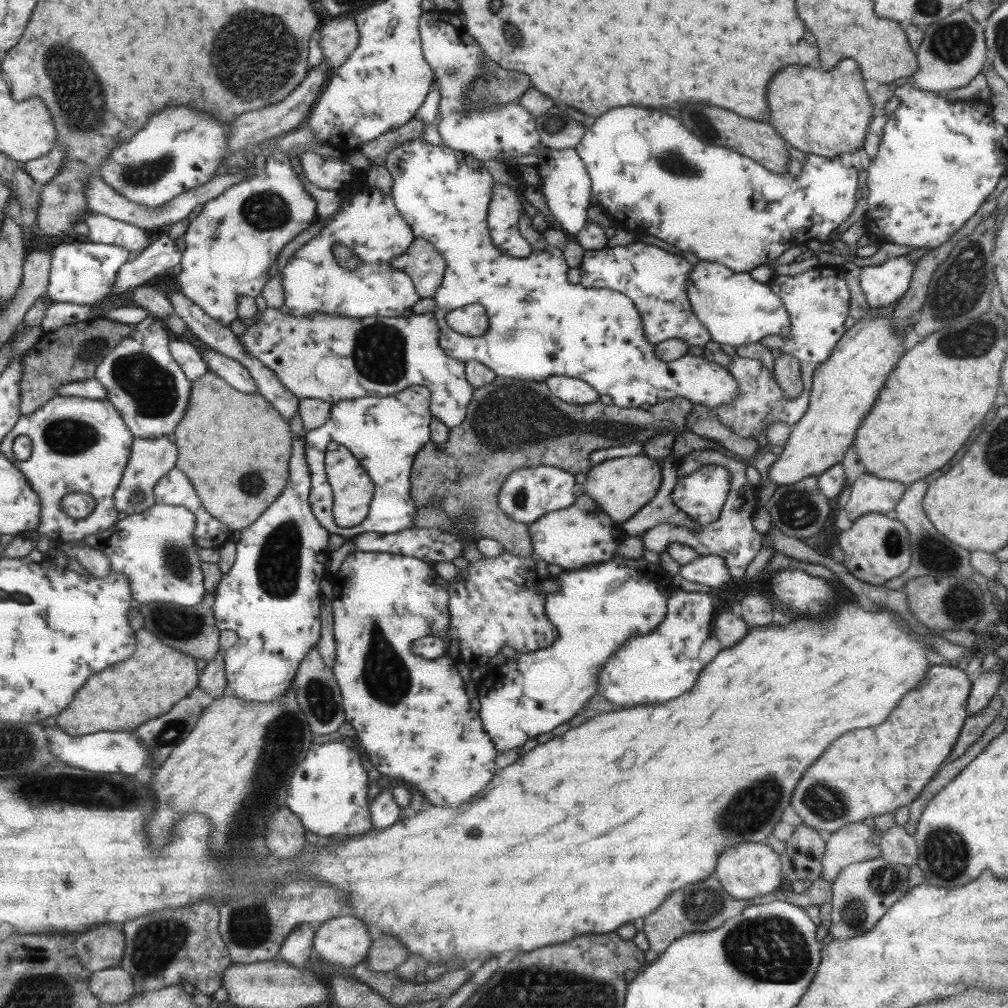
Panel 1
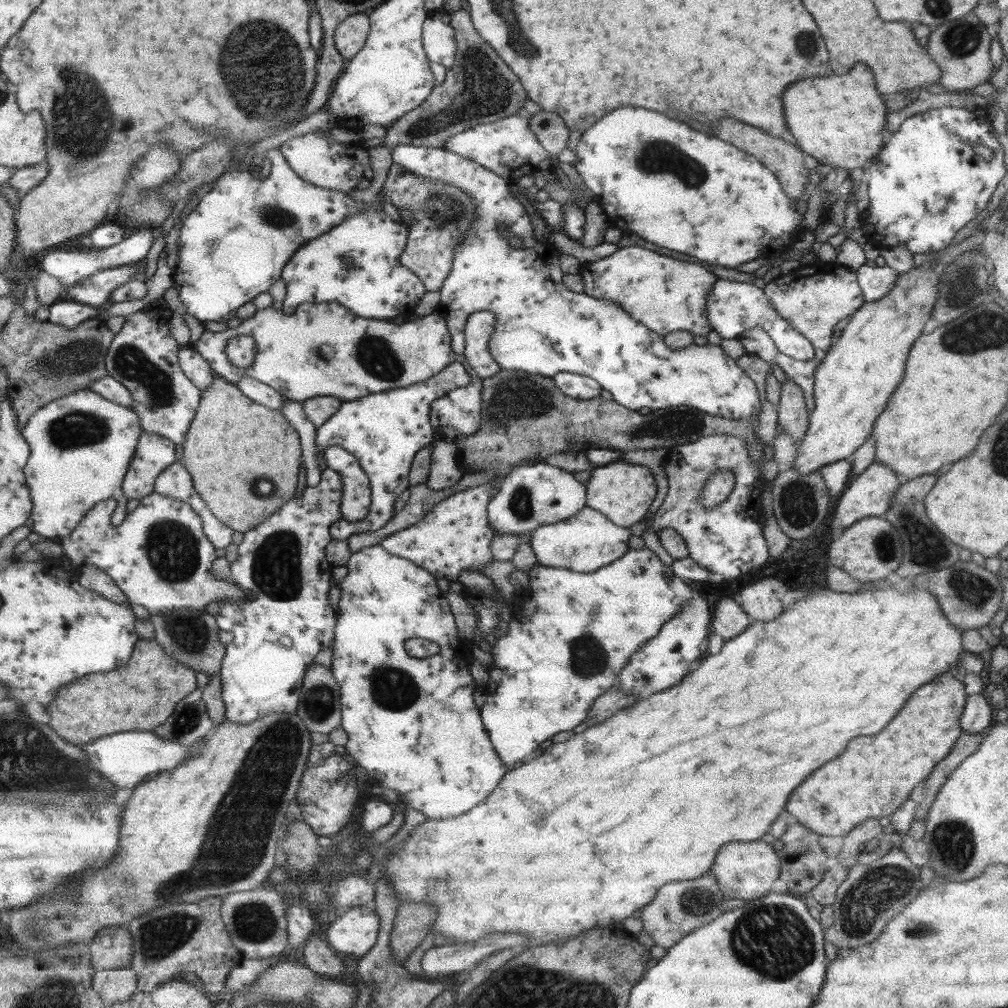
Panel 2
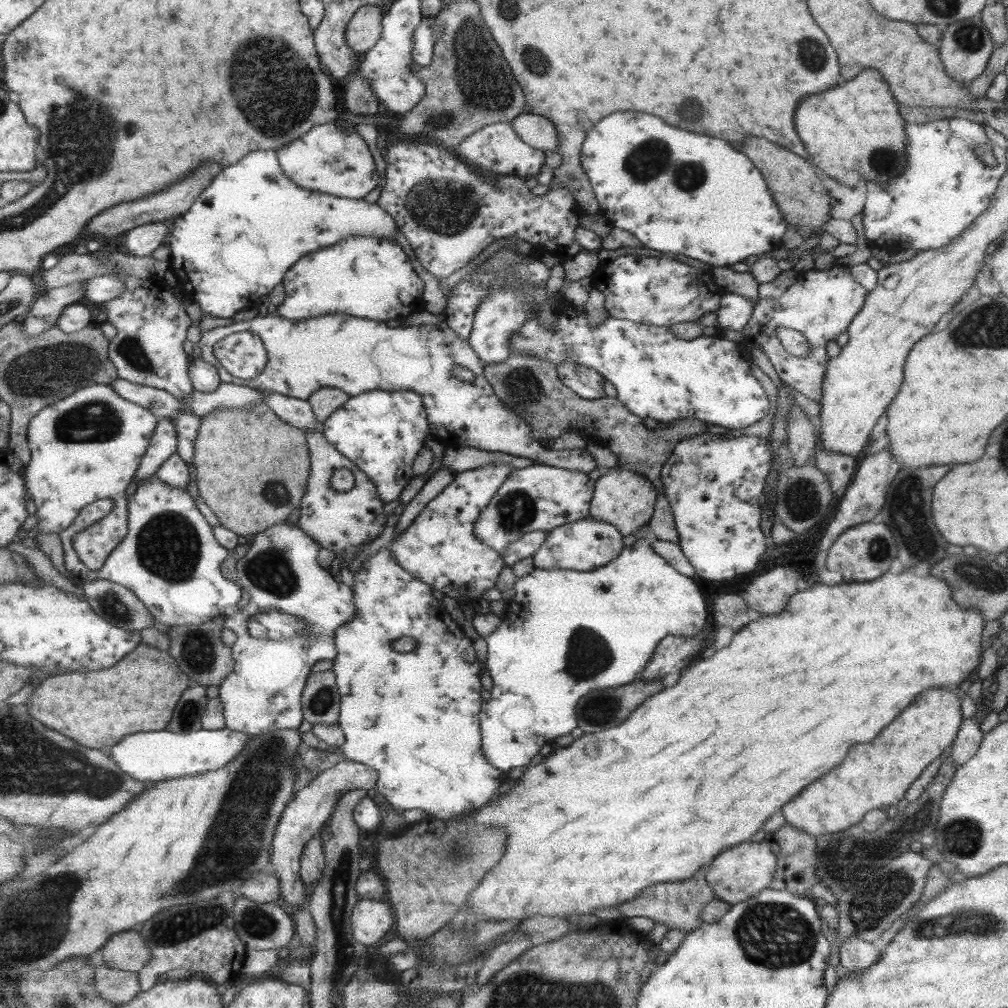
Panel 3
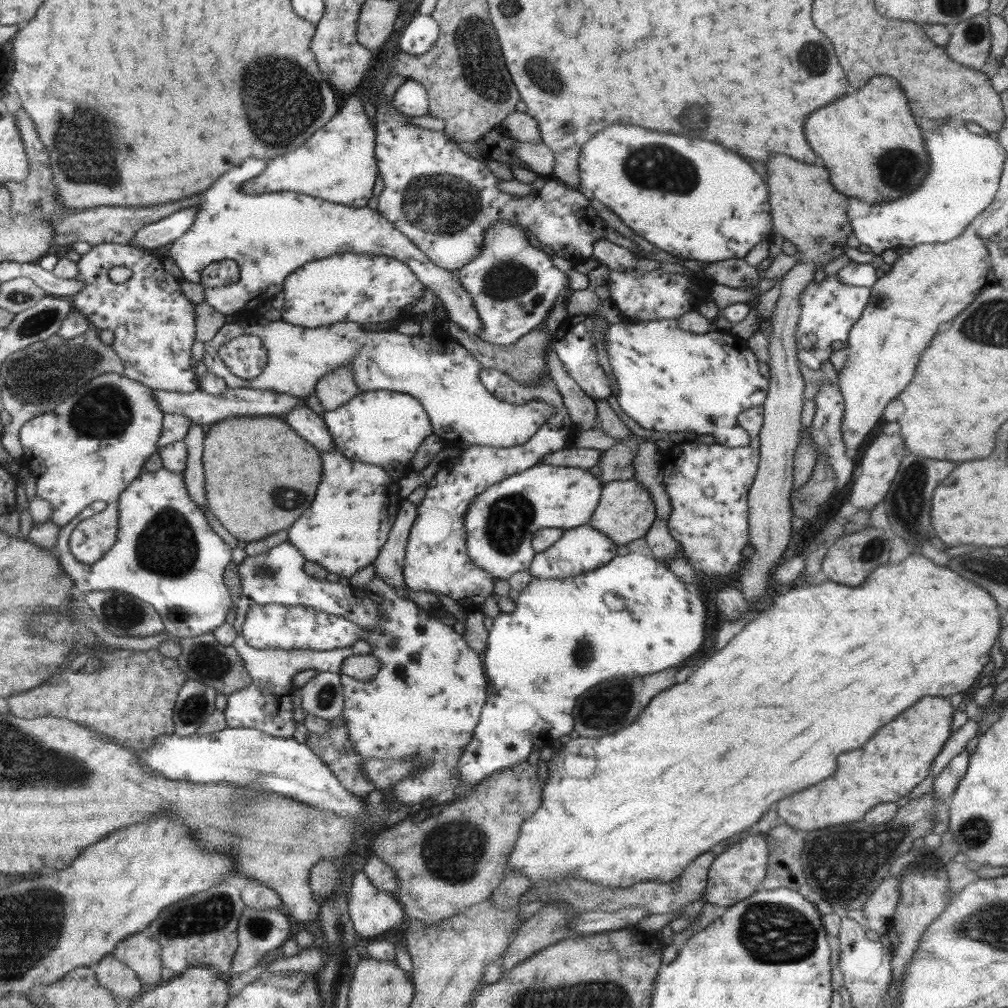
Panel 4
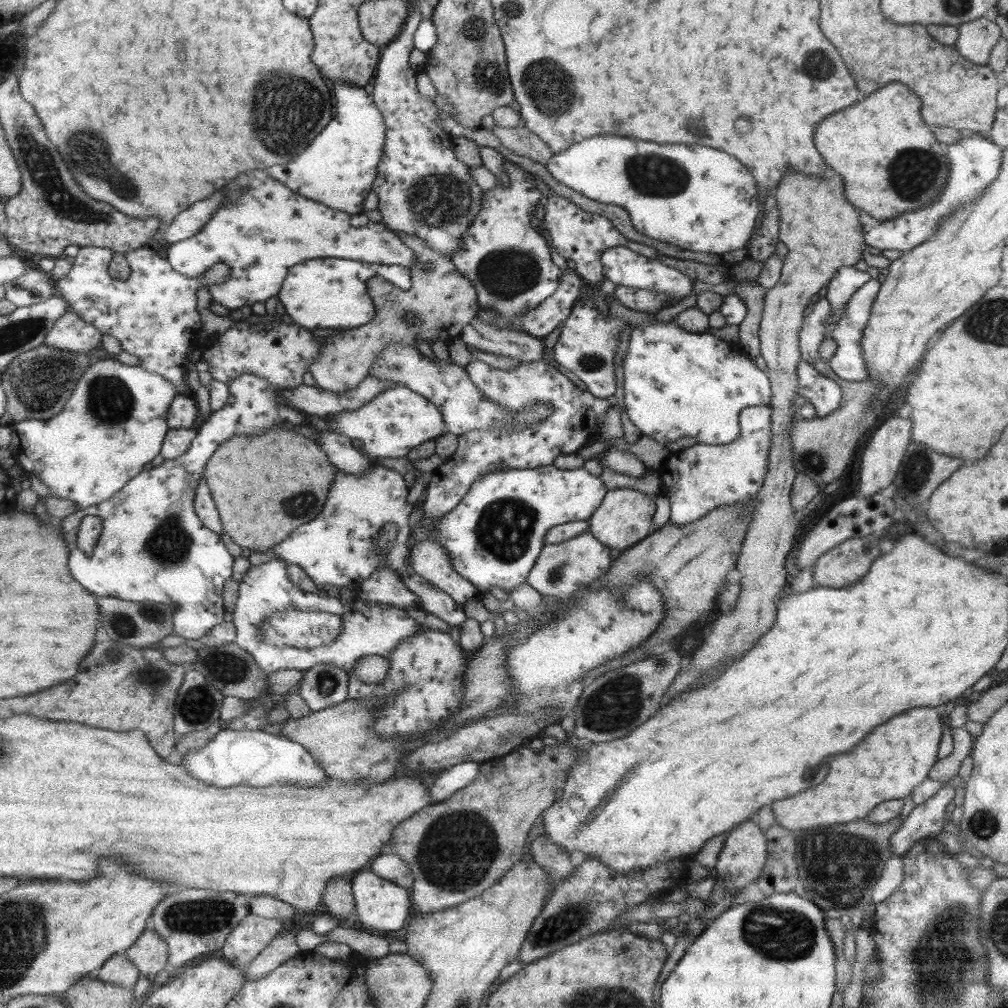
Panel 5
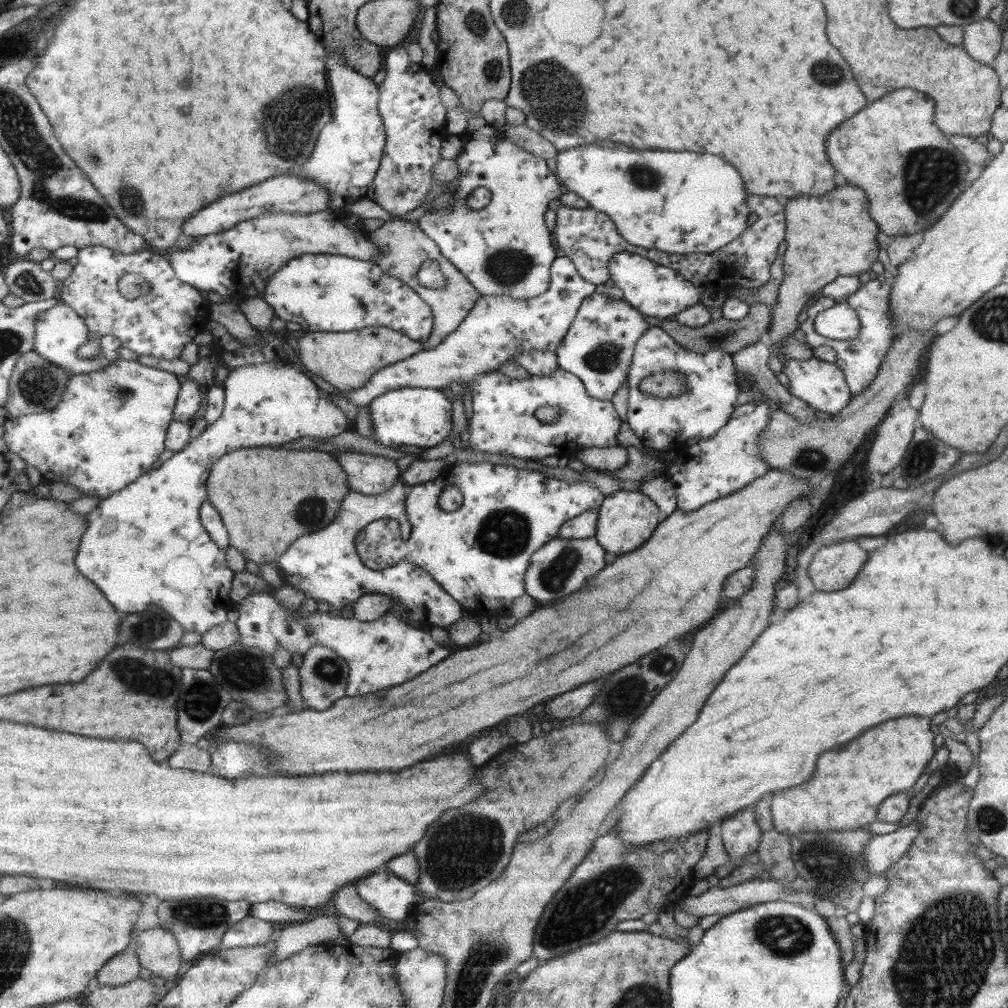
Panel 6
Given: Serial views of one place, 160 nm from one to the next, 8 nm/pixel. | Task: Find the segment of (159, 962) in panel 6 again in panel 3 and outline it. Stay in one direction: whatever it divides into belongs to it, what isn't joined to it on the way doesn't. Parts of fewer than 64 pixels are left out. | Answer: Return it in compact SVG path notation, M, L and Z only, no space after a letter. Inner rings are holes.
M134 929L112 935L100 951L104 965L128 972L137 973L152 958L148 946Z

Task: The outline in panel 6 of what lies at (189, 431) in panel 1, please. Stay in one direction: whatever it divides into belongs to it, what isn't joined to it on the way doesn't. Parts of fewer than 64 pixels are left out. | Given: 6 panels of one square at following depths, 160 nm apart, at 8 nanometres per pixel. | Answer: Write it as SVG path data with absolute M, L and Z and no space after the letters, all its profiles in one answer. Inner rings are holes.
M270 446L242 448L220 457L210 469L208 500L220 512L230 534L230 544L257 565L272 562L302 534L326 528L349 493L347 474L336 458L318 450L274 450ZM296 462L296 466L292 466ZM282 470L288 480L282 478ZM280 486L292 488L280 488ZM254 492L254 508L252 508ZM290 530L290 536L288 532Z

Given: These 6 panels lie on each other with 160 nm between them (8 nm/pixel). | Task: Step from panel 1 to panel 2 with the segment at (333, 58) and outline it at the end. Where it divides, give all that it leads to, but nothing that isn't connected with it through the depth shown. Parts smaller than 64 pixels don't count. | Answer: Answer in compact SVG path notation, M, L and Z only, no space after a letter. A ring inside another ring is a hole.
M366 13L348 16L336 27L335 45L346 62L352 60L356 53L362 50L369 32L370 20Z

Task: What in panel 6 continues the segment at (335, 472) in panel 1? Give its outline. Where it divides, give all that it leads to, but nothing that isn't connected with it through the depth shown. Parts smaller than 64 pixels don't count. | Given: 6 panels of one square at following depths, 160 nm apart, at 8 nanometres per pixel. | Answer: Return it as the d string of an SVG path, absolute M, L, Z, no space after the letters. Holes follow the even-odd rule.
M399 479L388 489L374 496L364 496L349 489L340 505L340 511L335 520L318 532L306 534L300 542L294 542L284 554L277 558L281 571L285 574L287 584L297 586L307 598L321 603L331 611L338 613L346 606L353 605L363 594L385 594L396 601L394 611L405 620L416 622L422 628L440 627L447 629L453 622L462 618L463 608L425 571L410 562L403 560L391 569L375 571L360 560L355 549L354 540L358 533L373 520L394 518L400 524L401 536L405 541L410 538L411 524L406 512L406 496L410 485Z

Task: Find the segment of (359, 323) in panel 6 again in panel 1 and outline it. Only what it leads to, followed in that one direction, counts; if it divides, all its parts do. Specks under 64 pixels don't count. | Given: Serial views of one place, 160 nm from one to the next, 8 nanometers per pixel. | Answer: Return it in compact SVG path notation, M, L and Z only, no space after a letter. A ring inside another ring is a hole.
M368 185L368 188L364 188L364 192L356 193L350 202L342 204L333 218L325 224L328 226L324 226L318 238L314 238L312 242L306 242L306 245L300 246L292 257L284 259L284 268L281 269L282 286L288 314L301 317L326 312L326 314L354 316L354 318L374 315L392 318L409 313L414 304L419 301L419 296L412 279L404 271L394 268L392 260L406 254L412 242L416 240L416 236L395 207L393 197Z

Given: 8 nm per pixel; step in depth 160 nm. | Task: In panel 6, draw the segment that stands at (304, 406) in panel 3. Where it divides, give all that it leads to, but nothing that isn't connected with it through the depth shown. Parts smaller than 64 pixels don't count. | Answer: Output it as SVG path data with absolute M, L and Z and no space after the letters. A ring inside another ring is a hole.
M338 451L336 460L347 474L347 485L354 492L374 496L388 490L401 476L396 461L379 455Z

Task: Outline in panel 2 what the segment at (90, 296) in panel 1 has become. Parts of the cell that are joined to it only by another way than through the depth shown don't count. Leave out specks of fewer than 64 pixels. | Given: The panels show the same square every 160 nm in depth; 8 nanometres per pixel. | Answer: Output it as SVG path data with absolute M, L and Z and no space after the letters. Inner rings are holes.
M130 230L128 236L126 236L122 242L117 243L114 246L106 246L104 249L92 246L91 249L88 248L87 252L64 252L64 250L54 250L54 252L50 252L50 254L46 254L46 256L44 256L42 267L48 274L59 278L62 291L70 290L70 288L74 288L76 284L84 282L83 280L85 278L89 278L89 276L99 273L101 270L127 266L128 264L134 264L138 261L146 260L148 251L150 250L153 243L154 240L152 237L152 231Z

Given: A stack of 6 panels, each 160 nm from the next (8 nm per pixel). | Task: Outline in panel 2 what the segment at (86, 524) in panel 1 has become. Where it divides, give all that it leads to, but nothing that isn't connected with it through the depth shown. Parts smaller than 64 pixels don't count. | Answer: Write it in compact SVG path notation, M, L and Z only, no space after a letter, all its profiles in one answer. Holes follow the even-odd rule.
M80 389L76 392L64 395L62 398L57 398L56 400L50 401L48 404L45 404L42 408L39 408L27 421L22 429L21 435L25 438L25 441L28 442L30 447L30 455L25 467L23 468L23 473L25 474L26 484L29 488L29 493L32 498L32 529L31 532L36 532L40 536L44 536L46 539L52 538L64 538L68 536L74 527L82 520L82 517L87 514L95 504L99 502L113 498L116 500L116 509L111 516L111 524L114 526L119 526L119 524L126 518L126 499L125 494L122 490L122 483L129 469L132 458L134 458L134 453L136 452L137 442L139 441L140 435L143 432L140 417L136 414L136 411L133 411L130 407L120 406L115 402L110 402L108 399L102 398L99 394L96 394L96 391L92 389Z

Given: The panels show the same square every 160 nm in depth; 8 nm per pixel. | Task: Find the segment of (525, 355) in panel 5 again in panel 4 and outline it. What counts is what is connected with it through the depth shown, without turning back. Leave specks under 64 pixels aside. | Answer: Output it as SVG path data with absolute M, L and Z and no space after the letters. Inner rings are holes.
M250 158L250 160L244 160L240 166L236 166L234 170L228 170L228 174L224 174L222 178L218 178L216 182L214 182L214 186L210 186L206 192L204 192L204 200L200 202L199 211L197 212L197 219L192 224L192 227L188 228L188 231L182 235L182 237L178 238L178 240L174 241L174 243L170 244L166 249L166 256L170 256L172 260L174 260L176 267L180 272L182 272L182 276L184 280L188 280L188 282L192 282L195 284L199 284L204 289L204 302L208 303L212 308L215 308L218 312L222 314L234 314L234 312L238 312L238 310L242 310L242 308L252 307L258 309L259 305L269 304L273 297L280 291L283 291L284 279L290 274L290 272L294 272L294 270L300 268L300 266L304 266L306 262L310 262L310 260L316 260L316 258L328 258L328 256L332 256L332 254L372 254L372 255L384 255L384 257L390 257L395 259L396 261L400 261L404 263L404 265L408 266L410 270L418 277L420 283L424 285L428 290L432 290L432 294L436 294L438 296L438 300L442 300L441 303L444 305L444 308L447 312L447 318L452 322L455 322L462 330L465 330L468 334L474 334L477 337L480 334L482 325L479 316L477 315L476 309L474 308L474 303L472 298L470 298L470 294L466 292L466 290L462 287L462 283L460 283L460 279L458 275L454 271L449 271L443 268L440 268L432 262L432 260L428 259L426 254L423 254L416 245L414 245L398 228L392 225L392 222L389 222L387 218L384 218L384 215L378 209L370 209L367 206L363 206L362 208L356 208L355 206L344 206L342 204L336 204L334 202L328 202L326 200L322 200L321 198L314 198L308 196L304 193L297 193L292 191L276 191L276 192L265 192L264 194L246 194L243 190L241 190L241 186L244 183L247 183L250 179L257 177L259 174L262 174L262 171L267 167L266 160L258 160L258 158ZM222 260L232 260L236 262L236 266L239 267L240 280L236 283L233 283L229 286L222 287L204 287L202 283L200 283L201 272L203 268L209 266L215 261Z

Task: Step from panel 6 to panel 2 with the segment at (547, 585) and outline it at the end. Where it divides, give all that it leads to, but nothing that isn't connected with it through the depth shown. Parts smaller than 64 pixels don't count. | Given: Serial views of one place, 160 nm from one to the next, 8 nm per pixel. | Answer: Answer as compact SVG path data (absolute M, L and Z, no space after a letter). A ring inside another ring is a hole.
M585 506L578 514L566 520L535 528L527 539L538 565L588 573L614 562L628 551L630 535L630 529L616 526L601 512Z

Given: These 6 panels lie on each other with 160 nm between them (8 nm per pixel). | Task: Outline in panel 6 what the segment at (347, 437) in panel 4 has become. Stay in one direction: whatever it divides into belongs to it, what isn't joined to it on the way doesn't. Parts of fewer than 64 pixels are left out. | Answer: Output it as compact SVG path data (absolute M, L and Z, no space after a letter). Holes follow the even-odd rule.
M404 387L389 390L372 399L369 413L373 439L388 448L419 446L432 448L444 442L452 432L452 402L440 389Z

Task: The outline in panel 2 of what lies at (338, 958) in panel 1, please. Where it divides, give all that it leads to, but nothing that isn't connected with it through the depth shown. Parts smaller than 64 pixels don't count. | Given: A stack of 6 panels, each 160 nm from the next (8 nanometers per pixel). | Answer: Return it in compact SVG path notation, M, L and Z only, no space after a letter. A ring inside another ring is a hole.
M357 906L340 914L326 926L323 936L338 952L361 959L375 944L380 919L368 906Z

